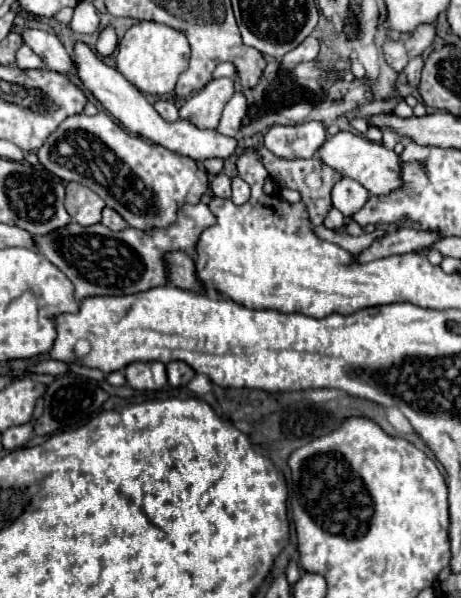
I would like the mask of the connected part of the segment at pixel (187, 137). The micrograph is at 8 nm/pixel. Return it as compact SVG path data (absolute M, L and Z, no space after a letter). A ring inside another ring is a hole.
M75 42L73 46L73 70L79 78L79 82L85 86L85 90L89 90L101 104L103 108L117 118L129 132L139 134L175 154L187 156L195 162L205 162L209 158L221 158L227 160L235 154L237 148L237 140L219 134L217 130L199 130L195 128L191 122L187 120L175 120L175 122L165 122L155 108L147 102L147 98L133 86L129 84L113 66L109 66L99 54L95 54L85 42Z

